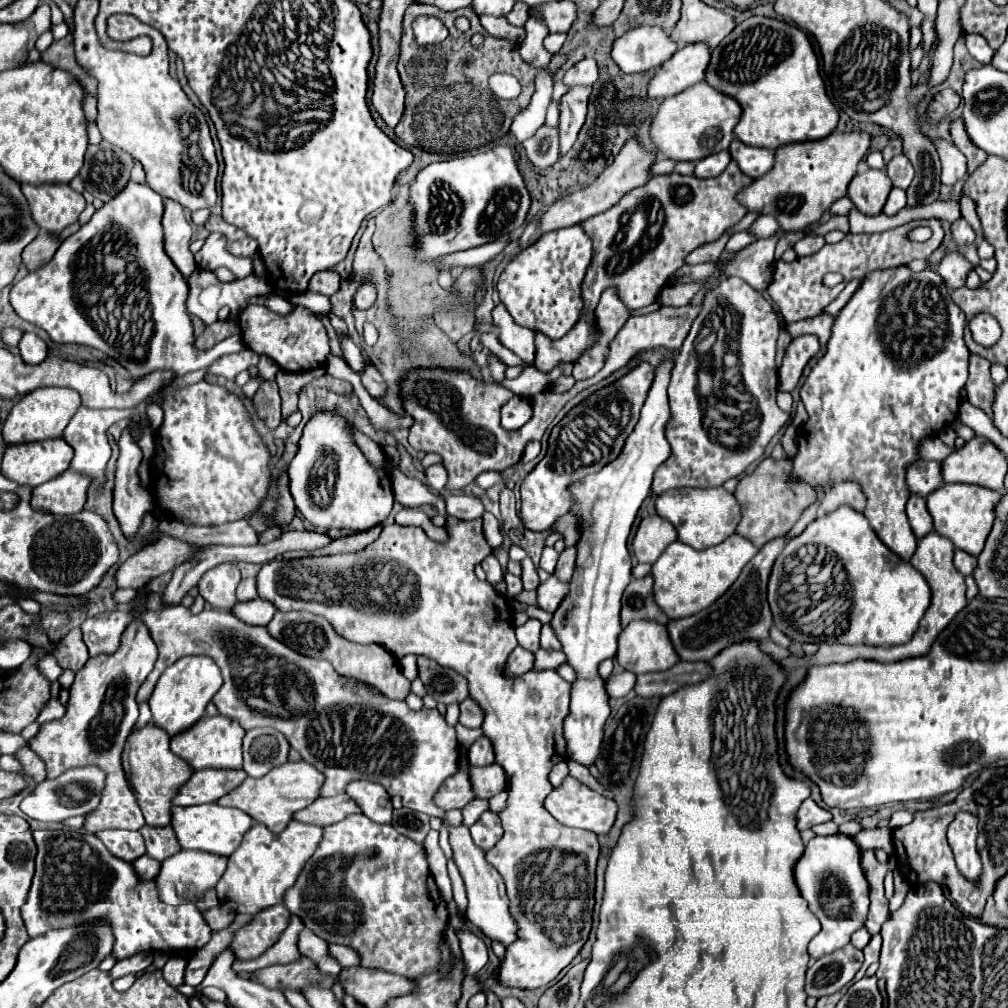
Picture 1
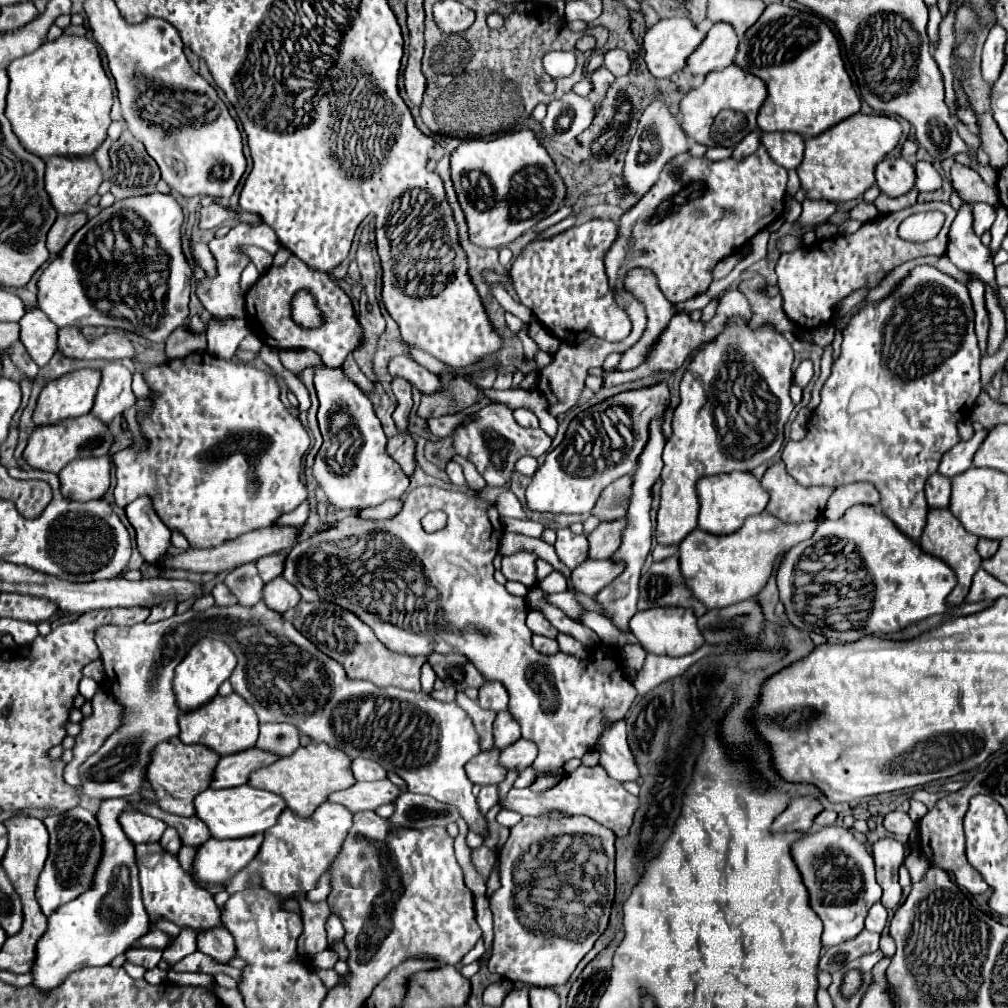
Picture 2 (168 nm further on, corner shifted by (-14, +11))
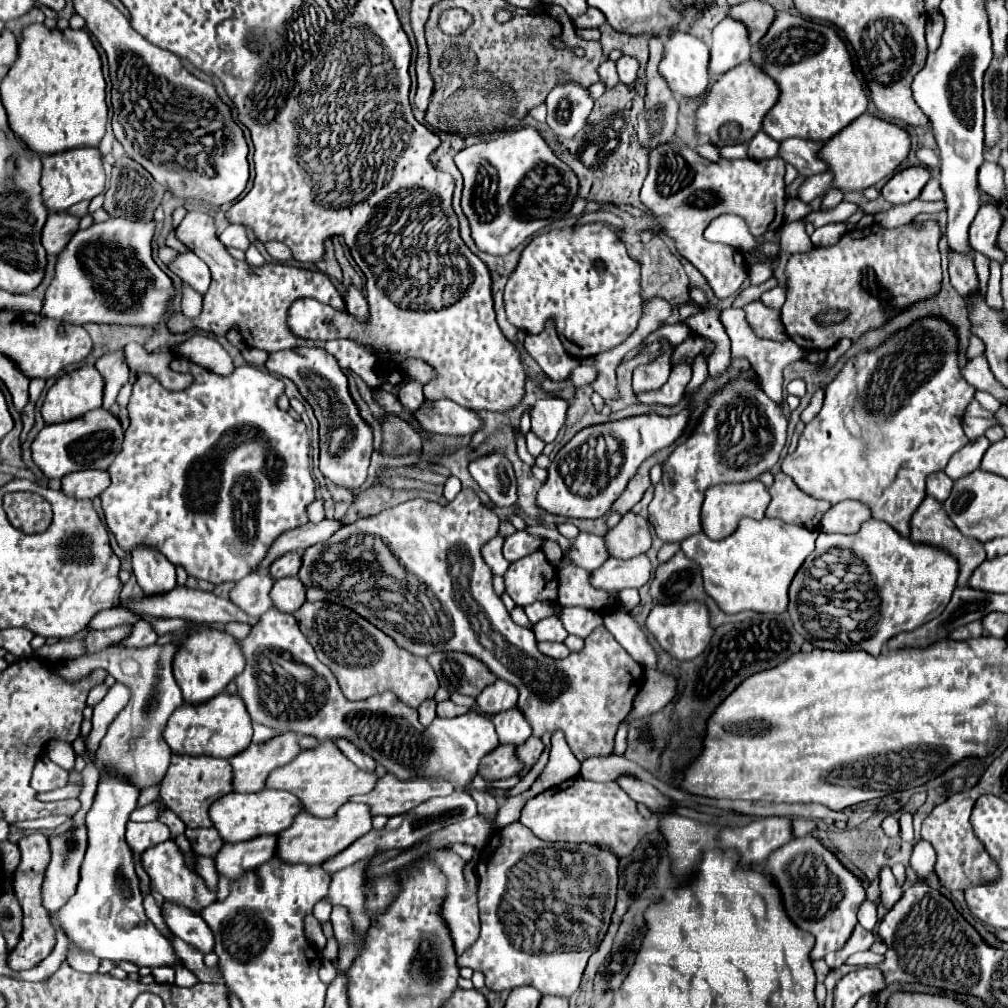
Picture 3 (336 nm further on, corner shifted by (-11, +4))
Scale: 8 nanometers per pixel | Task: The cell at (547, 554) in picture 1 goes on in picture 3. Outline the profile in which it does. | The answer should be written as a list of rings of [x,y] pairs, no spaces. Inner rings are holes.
[[[579,533],[579,537],[565,551],[565,559],[585,571],[595,571],[607,561],[607,557],[603,537],[591,533]]]

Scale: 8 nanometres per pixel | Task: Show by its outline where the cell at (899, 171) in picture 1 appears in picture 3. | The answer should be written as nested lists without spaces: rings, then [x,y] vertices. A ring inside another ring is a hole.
[[[931,177],[929,183],[923,187],[921,199],[923,199],[923,201],[937,201],[937,199],[943,199],[943,191],[941,191],[941,187],[939,187],[939,179],[937,179],[937,177]]]

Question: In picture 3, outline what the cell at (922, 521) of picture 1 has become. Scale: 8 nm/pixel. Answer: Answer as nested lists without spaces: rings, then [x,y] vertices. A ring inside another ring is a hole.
[[[939,471],[927,479],[927,495],[937,499],[939,503],[943,503],[949,497],[951,487],[953,487],[953,481],[943,471]]]

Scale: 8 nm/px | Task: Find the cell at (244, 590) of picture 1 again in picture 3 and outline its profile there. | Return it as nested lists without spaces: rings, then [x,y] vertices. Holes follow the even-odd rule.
[[[287,553],[271,563],[269,575],[275,581],[283,579],[283,577],[293,577],[299,571],[299,563],[301,563],[301,553]]]

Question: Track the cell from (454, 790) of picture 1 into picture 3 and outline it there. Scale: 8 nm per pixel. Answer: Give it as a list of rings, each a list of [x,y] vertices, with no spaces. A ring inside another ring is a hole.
[[[499,745],[497,749],[493,749],[491,753],[487,753],[481,763],[479,763],[479,775],[487,781],[499,781],[499,779],[507,779],[517,775],[523,769],[523,765],[519,763],[519,759],[515,757],[515,747],[507,747],[507,745]]]

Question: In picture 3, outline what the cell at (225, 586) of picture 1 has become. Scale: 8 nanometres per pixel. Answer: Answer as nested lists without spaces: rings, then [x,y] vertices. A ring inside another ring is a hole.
[[[249,573],[247,577],[235,583],[235,587],[229,593],[229,599],[247,615],[259,617],[273,607],[269,599],[271,587],[273,587],[273,579],[267,573]]]

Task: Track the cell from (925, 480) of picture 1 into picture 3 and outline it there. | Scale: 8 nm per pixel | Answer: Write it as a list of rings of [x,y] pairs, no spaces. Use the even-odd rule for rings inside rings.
[[[979,437],[975,441],[969,441],[969,445],[965,445],[963,449],[959,449],[947,463],[945,467],[945,473],[947,477],[951,477],[953,481],[969,475],[971,471],[979,469],[979,463],[981,463],[981,457],[983,453],[987,451],[991,443],[987,441],[987,437]]]

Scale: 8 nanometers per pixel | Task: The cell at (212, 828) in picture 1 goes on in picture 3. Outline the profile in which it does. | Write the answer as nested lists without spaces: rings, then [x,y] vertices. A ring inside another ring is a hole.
[[[263,789],[257,793],[229,793],[211,803],[209,817],[213,821],[213,827],[219,831],[221,839],[227,843],[239,843],[249,841],[259,835],[277,835],[283,829],[287,829],[293,823],[293,817],[301,813],[301,803],[295,795],[287,791],[277,789]]]

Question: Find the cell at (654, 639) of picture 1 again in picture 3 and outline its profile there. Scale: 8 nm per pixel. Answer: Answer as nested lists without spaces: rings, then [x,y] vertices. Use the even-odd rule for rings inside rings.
[[[669,603],[669,605],[655,605],[645,621],[645,629],[649,635],[659,643],[659,647],[679,661],[695,659],[707,643],[711,641],[713,629],[709,627],[709,611],[703,603]]]

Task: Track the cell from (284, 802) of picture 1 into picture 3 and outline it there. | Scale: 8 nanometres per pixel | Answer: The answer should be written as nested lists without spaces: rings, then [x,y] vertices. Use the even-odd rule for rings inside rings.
[[[323,741],[315,749],[301,751],[297,759],[293,759],[285,767],[275,769],[267,777],[265,787],[285,789],[289,793],[295,793],[295,797],[299,797],[307,813],[315,817],[331,817],[343,803],[347,803],[351,795],[369,793],[375,781],[377,781],[377,775],[367,775],[367,771],[359,771],[343,753],[339,753],[339,747],[333,741]]]

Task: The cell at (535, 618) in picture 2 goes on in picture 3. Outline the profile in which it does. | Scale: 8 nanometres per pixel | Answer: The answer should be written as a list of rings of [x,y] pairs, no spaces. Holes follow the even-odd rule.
[[[557,615],[541,619],[533,625],[533,633],[537,641],[563,641],[567,637],[567,631],[561,625],[561,619]]]

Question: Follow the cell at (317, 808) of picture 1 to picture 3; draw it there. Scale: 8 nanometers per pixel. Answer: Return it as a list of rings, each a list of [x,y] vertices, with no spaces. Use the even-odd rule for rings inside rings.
[[[385,775],[377,781],[373,791],[367,795],[355,795],[349,801],[365,803],[371,809],[371,815],[399,815],[411,807],[437,797],[451,795],[455,787],[443,779],[409,779],[407,783],[395,779],[395,775]]]

